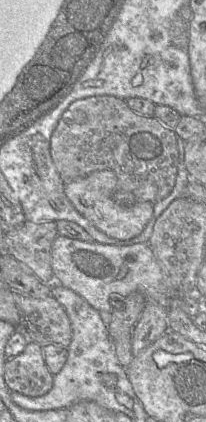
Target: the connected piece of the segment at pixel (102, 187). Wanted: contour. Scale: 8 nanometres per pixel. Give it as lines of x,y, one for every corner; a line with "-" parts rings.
109,169
95,171
88,176
65,183
64,191
75,209
97,229
115,239
132,239
138,236
151,219
154,204
148,201
123,205
114,199
116,174

